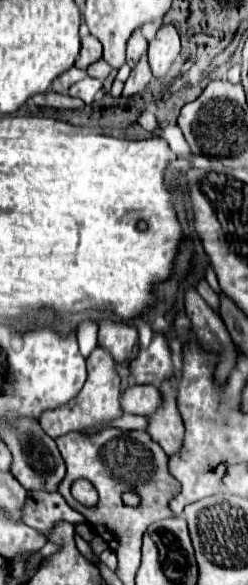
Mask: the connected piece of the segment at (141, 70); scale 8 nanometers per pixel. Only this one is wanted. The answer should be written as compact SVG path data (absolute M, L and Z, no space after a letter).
M142 54L142 58L138 60L138 64L136 64L136 66L132 68L132 72L130 72L122 94L124 94L124 96L132 96L132 94L144 90L146 84L150 82L150 78L152 78L152 70L150 70L150 64L148 64L148 60L146 60L146 54Z

